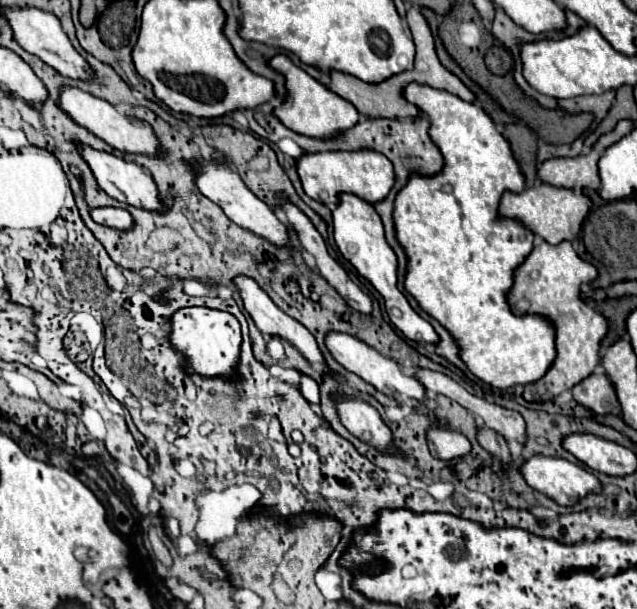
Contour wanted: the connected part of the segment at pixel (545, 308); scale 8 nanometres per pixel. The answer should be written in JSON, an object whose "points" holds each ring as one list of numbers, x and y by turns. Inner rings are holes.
{"points":[[536,239,534,251,528,259,516,269,514,287,510,293,510,303,526,299,532,313,546,315,556,325,556,361,550,371,538,381,538,393,542,397,556,397,562,391,572,389,582,383,594,369,600,365,600,341,606,337,608,321,602,313,586,307,580,299,580,285,590,283,598,277,598,271,588,261,580,259,570,241,550,245,542,239]]}

